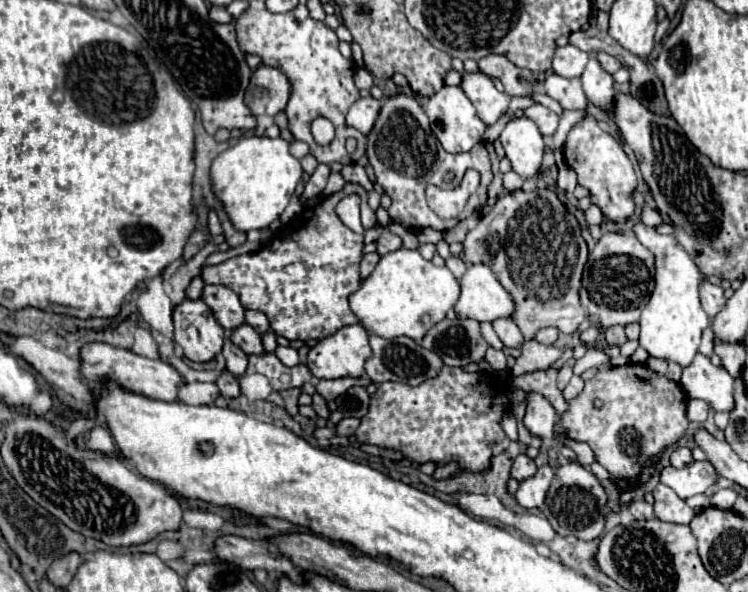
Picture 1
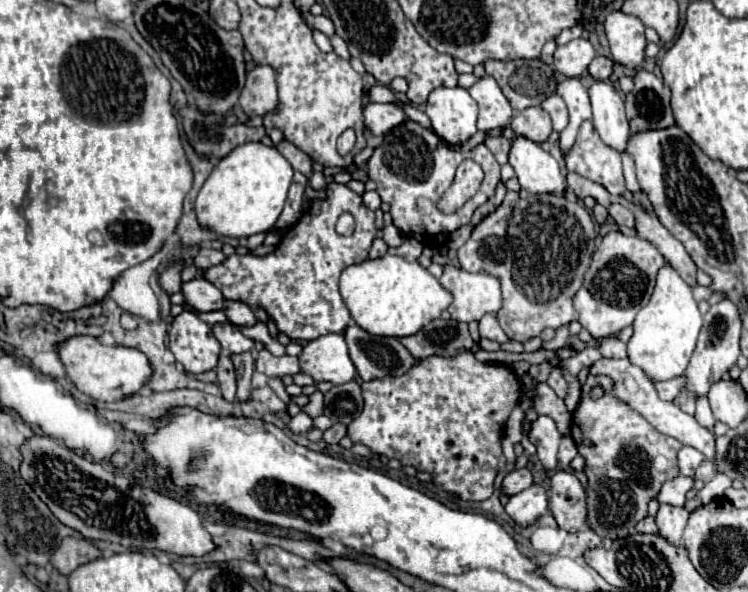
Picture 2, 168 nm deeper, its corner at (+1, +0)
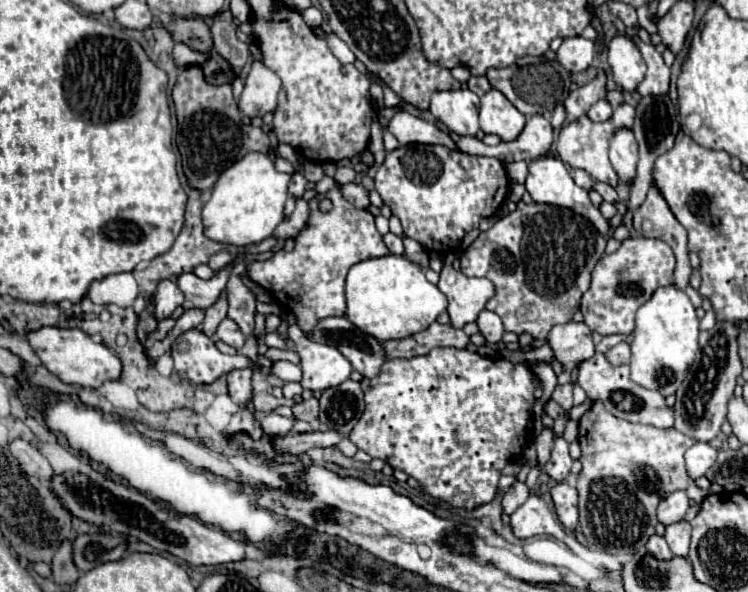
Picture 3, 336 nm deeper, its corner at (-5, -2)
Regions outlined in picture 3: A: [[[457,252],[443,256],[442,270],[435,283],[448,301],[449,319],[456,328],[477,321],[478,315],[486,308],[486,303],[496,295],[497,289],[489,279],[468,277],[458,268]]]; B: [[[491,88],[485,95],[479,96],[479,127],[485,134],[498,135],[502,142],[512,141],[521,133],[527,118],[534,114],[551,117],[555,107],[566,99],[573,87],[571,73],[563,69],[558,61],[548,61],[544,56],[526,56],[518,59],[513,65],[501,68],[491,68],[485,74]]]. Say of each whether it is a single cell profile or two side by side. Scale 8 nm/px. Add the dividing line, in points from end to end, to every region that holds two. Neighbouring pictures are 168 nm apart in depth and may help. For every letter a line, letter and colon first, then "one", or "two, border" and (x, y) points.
A: one
B: two, border (491, 88), (497, 88), (527, 117)

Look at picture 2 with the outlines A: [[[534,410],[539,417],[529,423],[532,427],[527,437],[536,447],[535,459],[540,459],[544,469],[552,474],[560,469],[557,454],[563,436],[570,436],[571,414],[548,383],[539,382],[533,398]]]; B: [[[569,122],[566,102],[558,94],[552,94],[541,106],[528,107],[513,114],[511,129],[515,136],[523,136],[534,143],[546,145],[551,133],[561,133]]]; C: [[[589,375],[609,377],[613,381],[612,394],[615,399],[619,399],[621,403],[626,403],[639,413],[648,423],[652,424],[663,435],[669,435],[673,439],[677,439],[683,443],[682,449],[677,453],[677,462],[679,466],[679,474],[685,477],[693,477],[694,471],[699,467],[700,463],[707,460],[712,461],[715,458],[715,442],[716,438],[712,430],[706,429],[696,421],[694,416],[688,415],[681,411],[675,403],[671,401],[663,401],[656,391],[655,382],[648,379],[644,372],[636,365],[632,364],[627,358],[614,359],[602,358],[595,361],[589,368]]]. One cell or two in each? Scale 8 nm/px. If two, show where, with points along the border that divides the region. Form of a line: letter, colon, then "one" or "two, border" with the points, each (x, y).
A: two, border (539, 416), (543, 414), (550, 417), (562, 436)
B: two, border (541, 106), (550, 117), (553, 130)
C: two, border (683, 446), (693, 446), (705, 457)

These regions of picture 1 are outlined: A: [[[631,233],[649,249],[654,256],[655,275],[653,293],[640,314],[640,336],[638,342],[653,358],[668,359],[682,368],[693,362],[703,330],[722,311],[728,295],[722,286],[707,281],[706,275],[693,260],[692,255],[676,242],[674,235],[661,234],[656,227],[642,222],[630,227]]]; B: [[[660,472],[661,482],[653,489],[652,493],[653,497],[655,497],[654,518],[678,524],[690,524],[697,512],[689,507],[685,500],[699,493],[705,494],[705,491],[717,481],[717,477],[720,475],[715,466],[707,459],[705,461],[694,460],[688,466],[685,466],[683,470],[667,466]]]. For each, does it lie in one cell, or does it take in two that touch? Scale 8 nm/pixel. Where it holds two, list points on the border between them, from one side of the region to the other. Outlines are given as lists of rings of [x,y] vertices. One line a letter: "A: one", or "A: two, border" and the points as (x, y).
A: two, border (706, 280), (698, 287), (698, 294), (702, 310), (710, 321)
B: two, border (660, 483), (666, 484), (684, 500)

